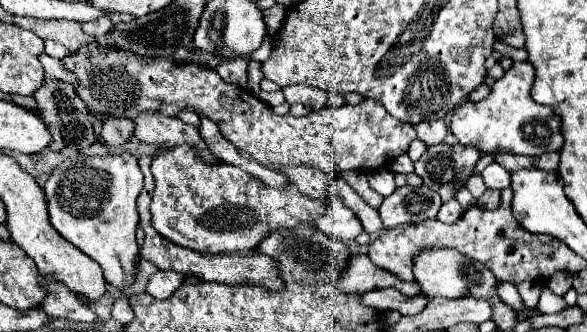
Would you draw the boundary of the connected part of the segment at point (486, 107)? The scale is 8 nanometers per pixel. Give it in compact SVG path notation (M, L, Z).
M528 61L514 63L500 81L494 83L492 93L480 101L466 101L454 109L450 119L450 131L460 145L474 147L482 153L516 153L540 157L546 151L560 151L562 135L560 121L550 107L532 101L530 87L534 83L534 67Z

